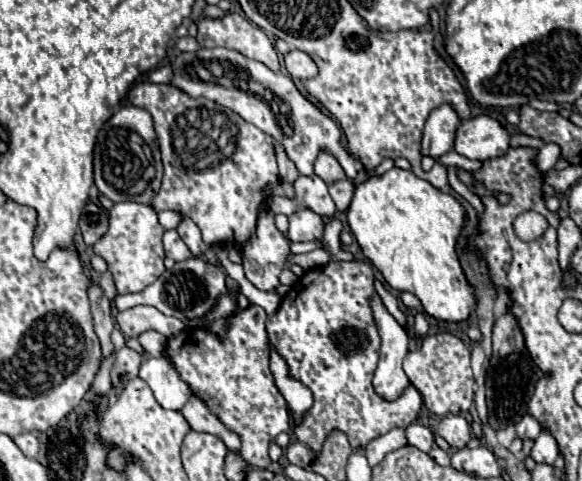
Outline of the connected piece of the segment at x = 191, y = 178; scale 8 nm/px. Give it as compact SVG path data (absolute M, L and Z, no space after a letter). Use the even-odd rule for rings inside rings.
M141 81L129 91L129 103L151 113L161 145L165 175L161 191L153 197L151 207L155 211L173 209L181 215L191 217L201 229L203 241L207 245L219 245L223 241L239 241L241 245L247 243L255 233L259 209L267 201L263 187L279 183L273 139L267 133L259 131L255 125L243 121L235 111L205 97L193 99L175 85L155 85Z

